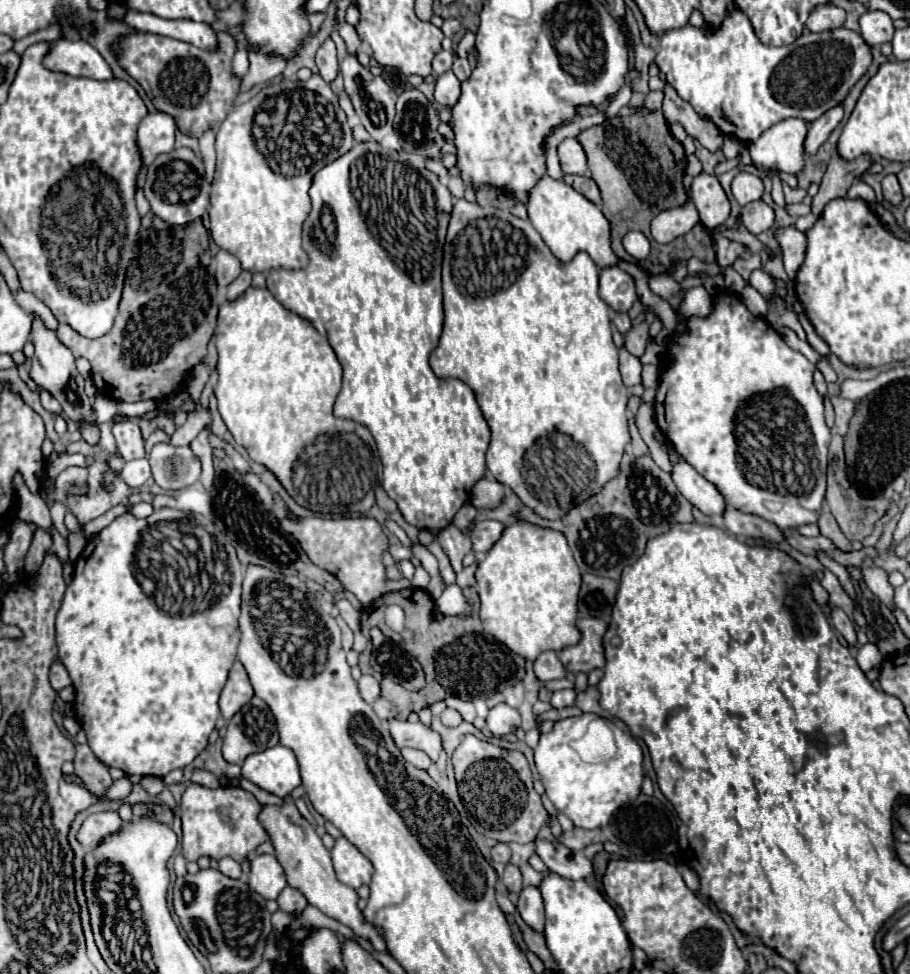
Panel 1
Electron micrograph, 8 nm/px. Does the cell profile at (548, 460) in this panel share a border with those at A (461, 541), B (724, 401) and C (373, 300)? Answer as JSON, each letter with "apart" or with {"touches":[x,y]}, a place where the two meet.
{"A":"apart","B":"apart","C":{"touches":[439,341]}}

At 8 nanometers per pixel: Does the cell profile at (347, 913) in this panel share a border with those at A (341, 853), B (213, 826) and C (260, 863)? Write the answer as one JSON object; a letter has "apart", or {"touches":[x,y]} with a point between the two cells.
{"A":{"touches":[335,873]},"B":{"touches":[261,825]},"C":{"touches":[282,867]}}

